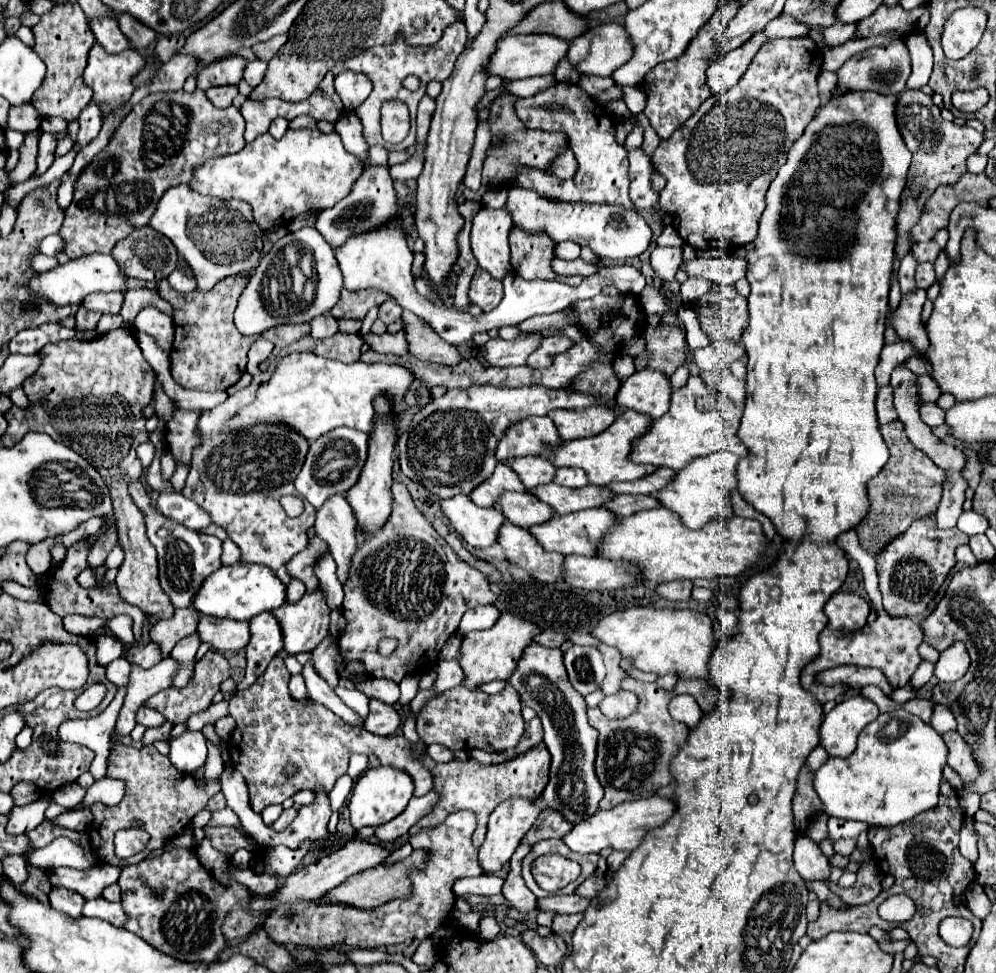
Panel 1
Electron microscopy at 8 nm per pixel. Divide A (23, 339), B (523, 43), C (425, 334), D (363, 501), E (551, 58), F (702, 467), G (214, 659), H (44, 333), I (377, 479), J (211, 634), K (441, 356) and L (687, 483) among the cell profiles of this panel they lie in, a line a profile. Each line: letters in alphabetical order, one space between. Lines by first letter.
A H
B E
C K
D I
F L
G
J

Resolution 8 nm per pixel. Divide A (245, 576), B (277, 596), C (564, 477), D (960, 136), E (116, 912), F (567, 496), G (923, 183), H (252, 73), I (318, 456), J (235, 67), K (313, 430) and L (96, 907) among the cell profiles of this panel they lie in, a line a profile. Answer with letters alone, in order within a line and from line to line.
A B
C
D G
E L
F
H
I
J
K

